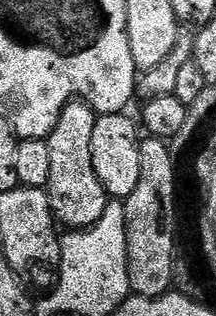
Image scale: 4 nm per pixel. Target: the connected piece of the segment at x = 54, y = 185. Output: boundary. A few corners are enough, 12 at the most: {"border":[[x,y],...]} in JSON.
{"border":[[86,101],[63,107],[47,138],[53,220],[69,231],[99,223],[111,200]]}

